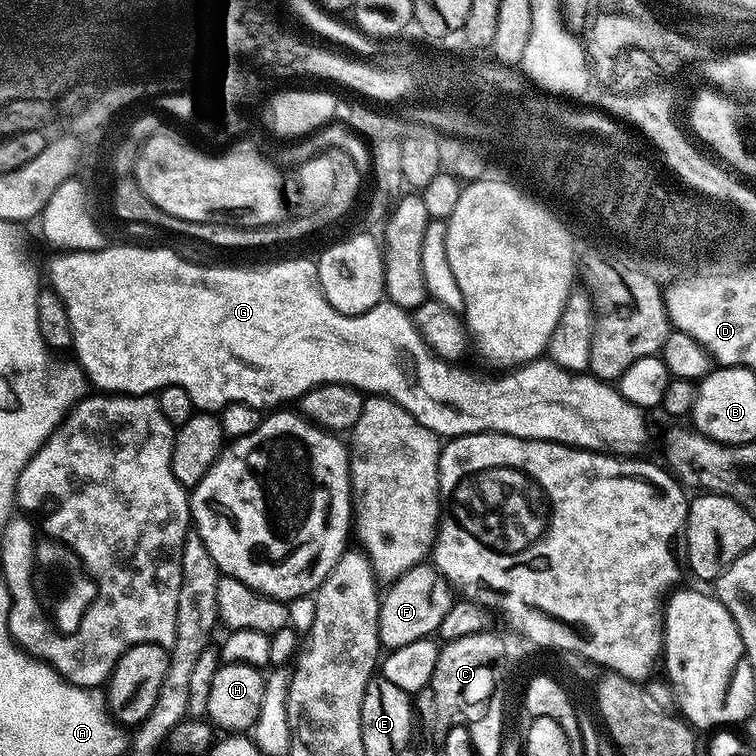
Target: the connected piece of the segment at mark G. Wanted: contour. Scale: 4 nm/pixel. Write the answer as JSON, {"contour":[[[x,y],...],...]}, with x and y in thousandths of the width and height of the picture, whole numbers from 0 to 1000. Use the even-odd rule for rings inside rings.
{"contour":[[[165,320],[167,323],[153,323],[147,325],[139,325],[131,328],[127,333],[93,333],[89,331],[81,332],[74,336],[74,340],[63,349],[63,365],[69,369],[66,376],[67,385],[77,389],[77,394],[87,405],[87,415],[93,421],[93,431],[95,433],[95,459],[94,464],[101,466],[99,475],[103,478],[107,487],[111,489],[111,496],[116,499],[116,507],[123,515],[131,516],[138,521],[157,521],[160,524],[194,524],[197,521],[210,520],[213,513],[225,511],[241,511],[241,516],[246,516],[246,521],[251,521],[254,528],[255,541],[266,545],[284,546],[287,542],[295,542],[300,534],[329,534],[337,540],[345,542],[360,542],[366,537],[376,537],[380,529],[386,532],[396,530],[398,524],[407,520],[411,513],[419,513],[427,508],[462,508],[464,513],[475,513],[478,519],[483,521],[501,521],[505,524],[515,524],[521,532],[526,532],[526,537],[532,537],[542,548],[548,548],[548,553],[553,553],[553,558],[558,558],[558,563],[563,563],[563,569],[577,573],[583,579],[597,579],[601,577],[620,577],[622,574],[632,574],[634,571],[663,571],[671,577],[684,577],[692,582],[726,582],[734,587],[754,587],[759,593],[774,593],[776,598],[803,598],[811,603],[824,603],[827,606],[840,604],[852,593],[852,586],[857,582],[857,566],[852,562],[853,546],[848,541],[837,537],[833,530],[828,526],[823,526],[823,521],[816,516],[808,507],[794,503],[790,497],[782,495],[774,495],[770,492],[751,492],[743,484],[738,484],[731,476],[724,474],[716,474],[712,476],[700,476],[697,481],[689,481],[679,485],[676,489],[667,489],[663,497],[644,497],[640,492],[628,492],[624,487],[612,487],[612,480],[599,479],[597,476],[587,476],[586,472],[578,471],[571,464],[570,458],[566,456],[558,447],[558,442],[550,435],[550,425],[536,409],[526,406],[524,402],[516,402],[512,399],[504,399],[493,405],[489,410],[484,410],[478,418],[459,418],[452,415],[447,410],[442,410],[442,405],[437,405],[437,399],[429,393],[429,385],[423,381],[423,369],[418,361],[417,348],[410,343],[407,344],[370,344],[366,349],[349,349],[345,354],[274,354],[270,349],[253,349],[249,344],[242,344],[233,333],[226,333],[222,328],[179,328],[181,325],[175,320]]]}

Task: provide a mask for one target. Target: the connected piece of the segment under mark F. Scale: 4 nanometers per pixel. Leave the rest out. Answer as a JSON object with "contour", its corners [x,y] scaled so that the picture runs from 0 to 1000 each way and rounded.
{"contour":[[[570,745],[549,746],[512,774],[503,791],[503,856],[517,860],[581,837],[585,817],[601,798],[598,774]]]}

